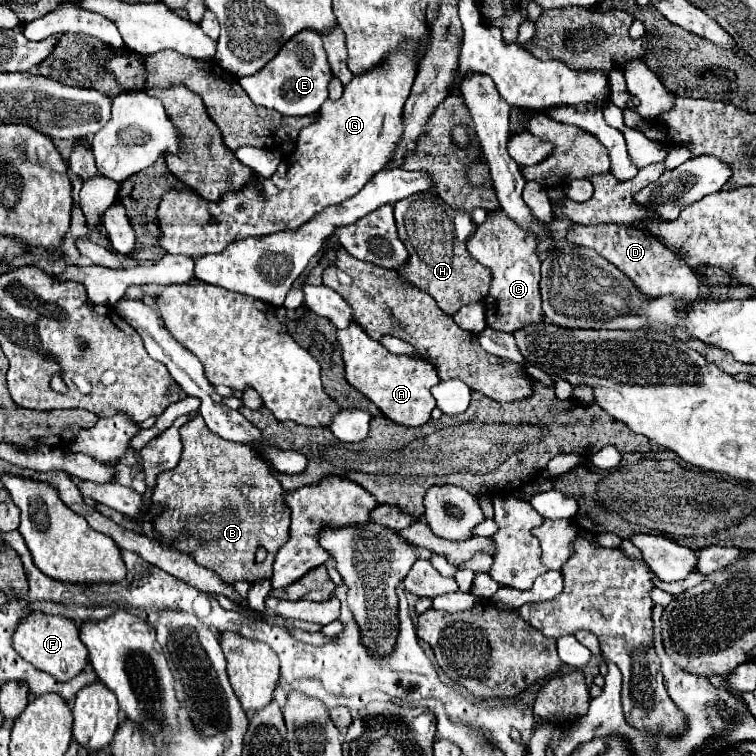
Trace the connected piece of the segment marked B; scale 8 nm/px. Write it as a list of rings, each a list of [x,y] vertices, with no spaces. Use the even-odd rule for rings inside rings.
[[[201,416],[189,420],[179,432],[183,440],[181,460],[177,468],[161,472],[157,476],[157,484],[151,496],[151,502],[165,504],[165,512],[155,520],[155,530],[161,534],[161,542],[171,544],[185,554],[193,554],[197,564],[215,570],[227,584],[239,580],[257,582],[263,578],[271,578],[275,554],[289,538],[291,512],[287,508],[287,502],[283,500],[283,486],[251,446],[227,442],[217,434],[211,434]],[[259,548],[267,550],[265,562],[255,560]]]

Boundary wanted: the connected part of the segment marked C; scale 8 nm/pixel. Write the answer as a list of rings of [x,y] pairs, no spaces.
[[[503,210],[487,212],[485,222],[479,224],[475,234],[467,240],[469,254],[483,266],[489,266],[493,272],[491,290],[485,298],[487,326],[495,330],[515,332],[519,330],[519,326],[525,326],[527,322],[543,320],[541,294],[539,294],[541,262],[535,252],[535,246],[537,246],[537,238],[531,234],[531,230],[517,226]]]

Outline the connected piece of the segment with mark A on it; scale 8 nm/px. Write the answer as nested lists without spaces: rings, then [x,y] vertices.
[[[357,324],[347,330],[337,330],[337,338],[343,348],[347,382],[367,396],[389,420],[403,426],[423,426],[431,418],[435,400],[429,390],[439,382],[439,376],[429,362],[415,356],[391,354],[385,346],[369,338]]]

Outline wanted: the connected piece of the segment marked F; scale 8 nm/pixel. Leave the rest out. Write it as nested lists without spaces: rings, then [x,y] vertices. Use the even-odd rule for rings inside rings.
[[[35,610],[27,612],[27,616],[23,616],[17,624],[11,636],[11,644],[23,660],[31,662],[35,668],[55,676],[61,682],[75,678],[87,664],[87,648],[83,642],[79,642],[79,630],[75,622],[65,616],[51,616]]]

